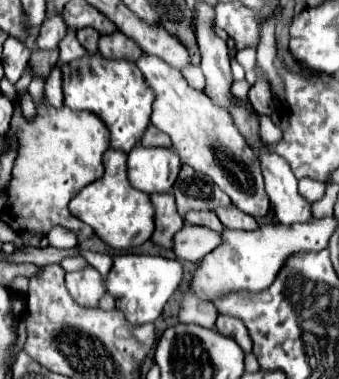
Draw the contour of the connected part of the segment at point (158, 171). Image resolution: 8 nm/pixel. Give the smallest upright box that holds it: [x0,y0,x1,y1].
[127,145,181,193]

